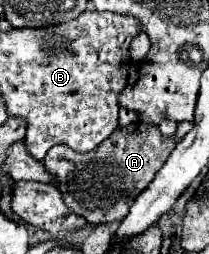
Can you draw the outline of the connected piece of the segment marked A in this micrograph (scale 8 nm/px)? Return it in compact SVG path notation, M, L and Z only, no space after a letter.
M181 121L173 137L163 137L155 125L131 123L129 127L117 127L101 145L97 145L97 149L89 153L77 153L73 149L65 149L65 145L55 145L45 155L43 163L51 175L59 177L59 191L73 213L85 217L91 225L121 221L129 213L137 193L153 181L177 141L181 141L191 127L191 121Z

